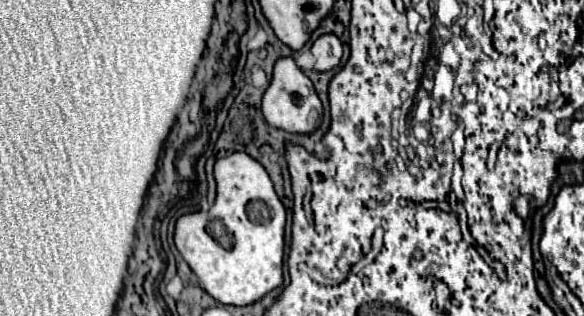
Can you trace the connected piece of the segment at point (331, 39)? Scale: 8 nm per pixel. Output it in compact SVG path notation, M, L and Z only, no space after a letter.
M323 34L319 36L313 46L311 46L311 54L315 56L315 70L323 72L323 70L331 70L333 66L339 64L341 56L343 56L343 46L341 40L335 34Z

